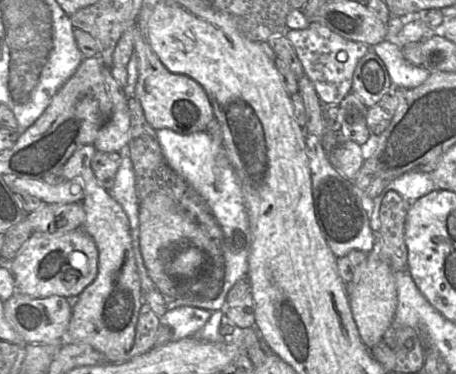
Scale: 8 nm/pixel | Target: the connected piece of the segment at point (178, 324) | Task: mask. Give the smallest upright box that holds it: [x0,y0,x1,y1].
[160,306,212,341]

